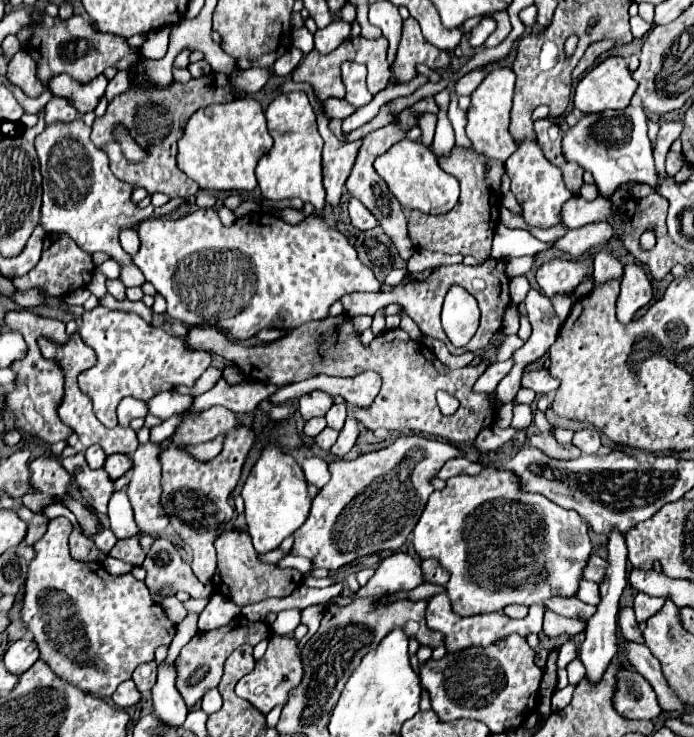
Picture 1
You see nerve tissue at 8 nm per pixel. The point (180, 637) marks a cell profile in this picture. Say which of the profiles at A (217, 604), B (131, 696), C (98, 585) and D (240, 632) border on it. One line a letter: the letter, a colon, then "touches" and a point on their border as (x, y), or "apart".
A: touches (196, 623)
B: apart
C: touches (173, 636)
D: touches (183, 647)

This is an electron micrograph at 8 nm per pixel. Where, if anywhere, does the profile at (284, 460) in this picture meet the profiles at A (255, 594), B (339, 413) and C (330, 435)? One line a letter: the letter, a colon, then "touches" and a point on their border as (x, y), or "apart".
A: touches (252, 542)
B: apart
C: apart

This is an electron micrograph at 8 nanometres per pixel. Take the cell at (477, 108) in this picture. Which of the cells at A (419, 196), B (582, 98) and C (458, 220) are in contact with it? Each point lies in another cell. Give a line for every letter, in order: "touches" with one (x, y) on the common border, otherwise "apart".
A: apart
B: apart
C: touches (486, 155)

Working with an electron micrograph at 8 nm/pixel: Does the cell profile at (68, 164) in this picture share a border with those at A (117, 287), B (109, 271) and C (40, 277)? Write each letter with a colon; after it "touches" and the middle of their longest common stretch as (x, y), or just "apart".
A: touches (122, 282)
B: touches (119, 264)
C: touches (71, 239)

